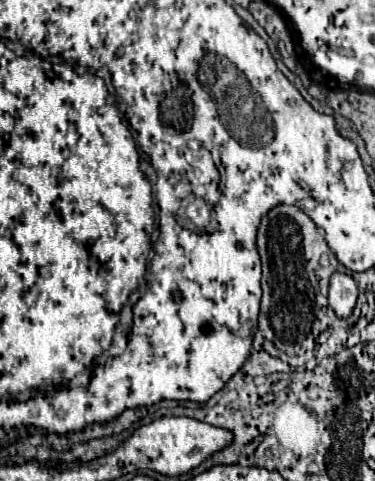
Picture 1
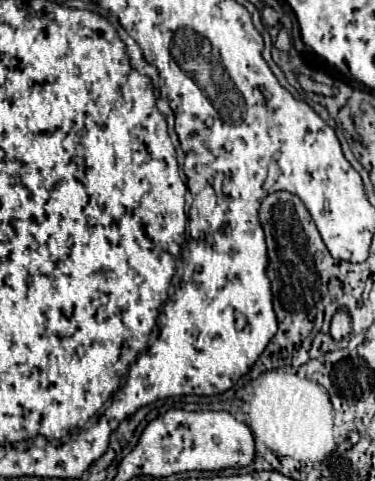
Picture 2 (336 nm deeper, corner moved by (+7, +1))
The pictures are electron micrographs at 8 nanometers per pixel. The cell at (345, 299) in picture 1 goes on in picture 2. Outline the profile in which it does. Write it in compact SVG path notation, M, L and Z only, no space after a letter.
M337 311L333 321L331 321L331 337L335 341L341 341L349 333L351 333L351 319L349 319L349 315L345 311Z

